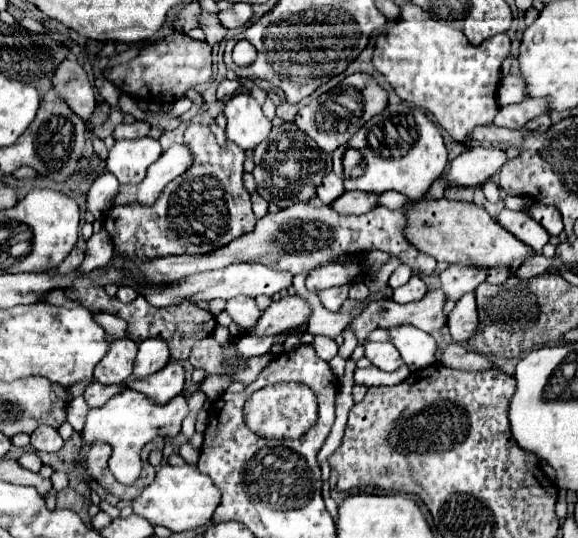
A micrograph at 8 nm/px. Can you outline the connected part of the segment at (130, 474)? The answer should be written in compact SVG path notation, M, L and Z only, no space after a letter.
M125 389L123 393L117 393L117 397L111 397L103 407L99 409L89 409L87 419L85 419L85 427L81 431L81 439L85 443L95 443L95 441L103 441L109 443L113 447L113 455L109 459L109 469L115 475L115 479L123 485L133 485L139 475L141 475L141 449L143 445L147 445L151 439L155 439L157 435L177 435L181 429L181 421L189 415L189 407L187 407L187 399L175 397L171 401L171 405L153 405L153 401L149 401L143 393Z

